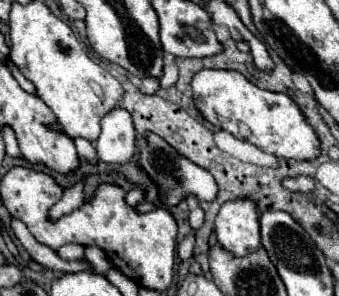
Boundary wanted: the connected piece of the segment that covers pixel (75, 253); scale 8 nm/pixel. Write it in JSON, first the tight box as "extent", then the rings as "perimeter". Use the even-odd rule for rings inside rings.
{"extent":[58,246,84,260],"perimeter":[[[62,246],[58,248],[58,256],[64,260],[80,260],[84,258],[84,248],[82,246]]]}

